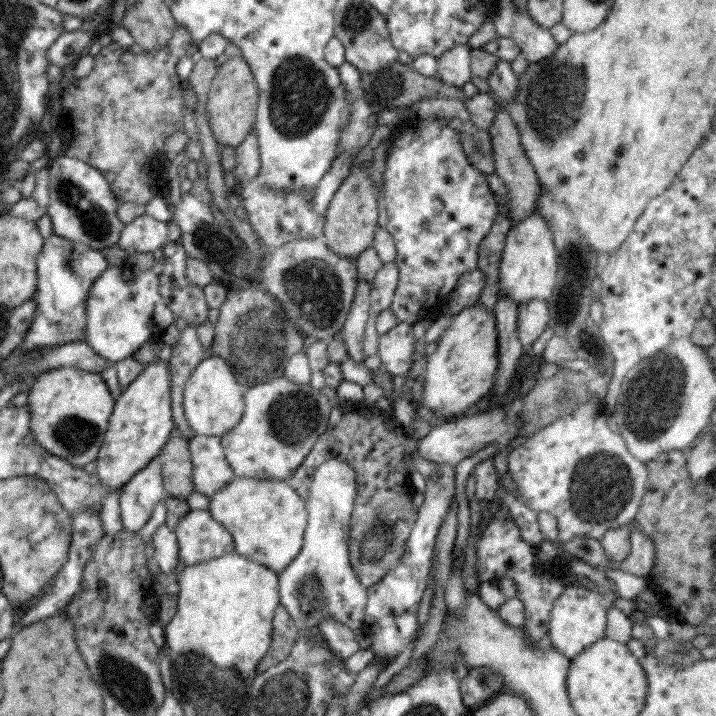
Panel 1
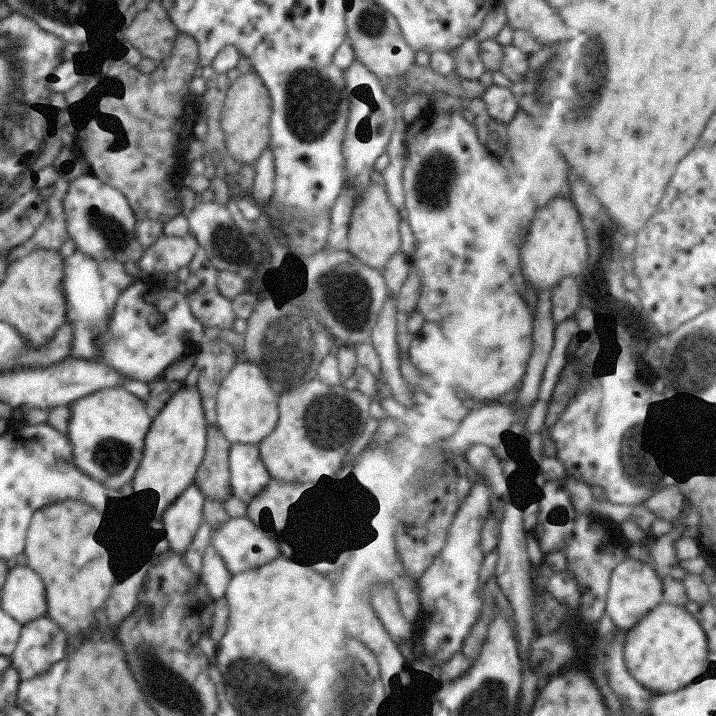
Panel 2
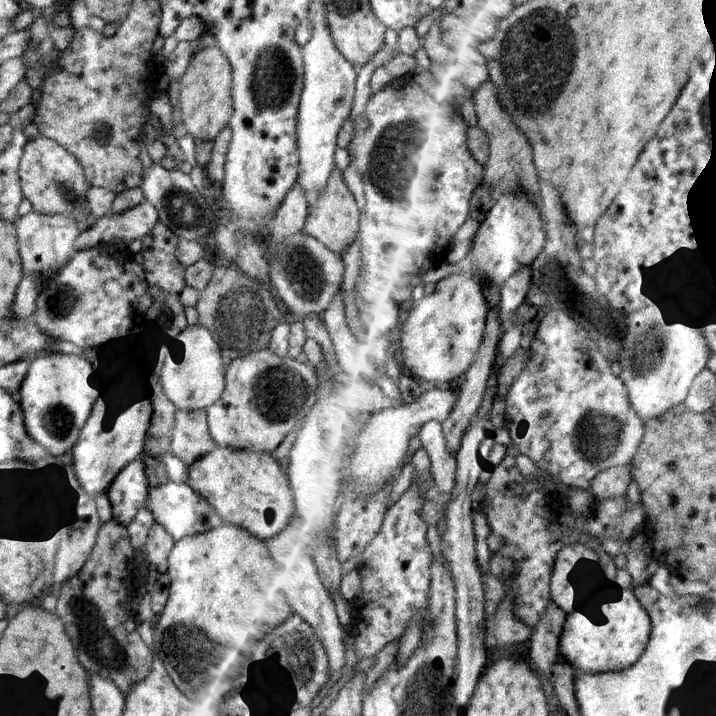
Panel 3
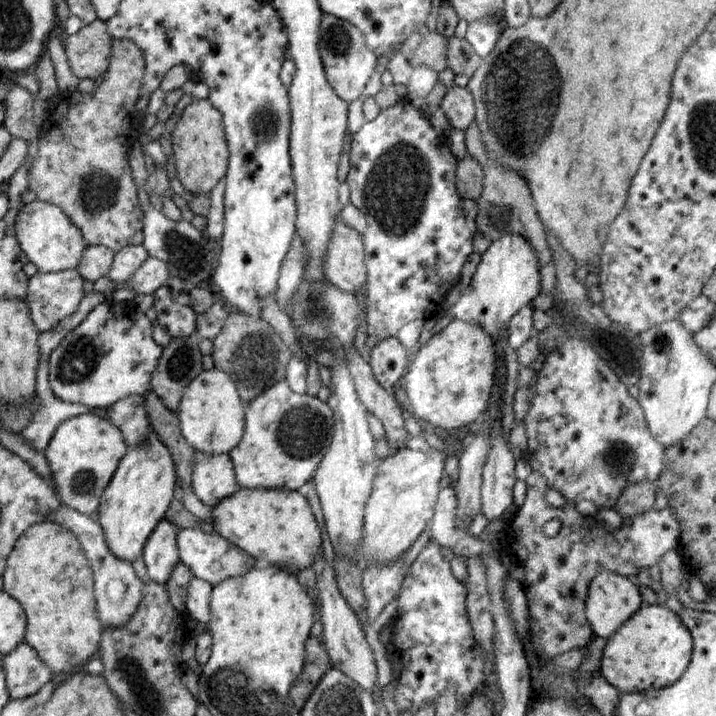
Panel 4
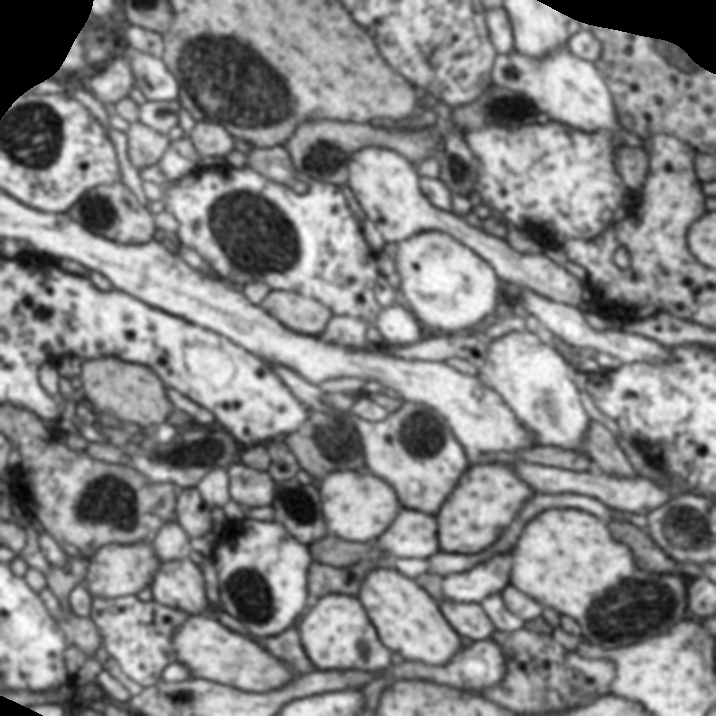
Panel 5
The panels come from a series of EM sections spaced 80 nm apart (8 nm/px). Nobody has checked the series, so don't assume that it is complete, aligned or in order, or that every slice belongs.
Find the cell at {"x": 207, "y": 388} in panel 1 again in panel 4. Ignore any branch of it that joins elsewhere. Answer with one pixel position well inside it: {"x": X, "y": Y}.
{"x": 211, "y": 415}

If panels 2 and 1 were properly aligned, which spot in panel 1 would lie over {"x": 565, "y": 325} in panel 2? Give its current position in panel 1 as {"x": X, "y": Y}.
{"x": 530, "y": 353}

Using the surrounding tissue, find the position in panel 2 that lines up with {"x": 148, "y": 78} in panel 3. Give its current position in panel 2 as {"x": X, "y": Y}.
{"x": 188, "y": 111}

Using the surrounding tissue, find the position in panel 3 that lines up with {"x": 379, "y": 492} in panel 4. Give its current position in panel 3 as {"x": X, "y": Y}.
{"x": 356, "y": 443}

